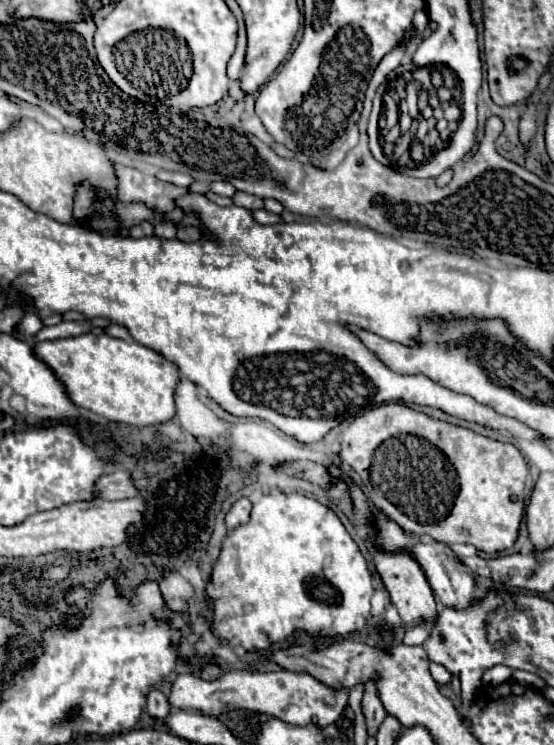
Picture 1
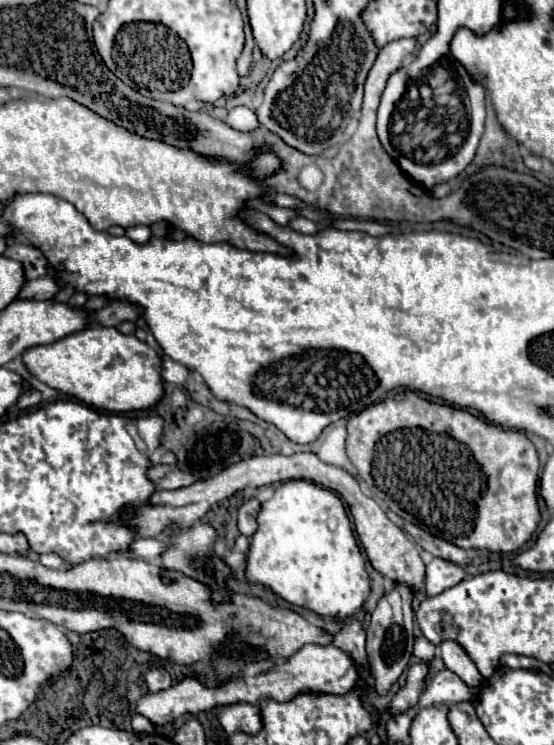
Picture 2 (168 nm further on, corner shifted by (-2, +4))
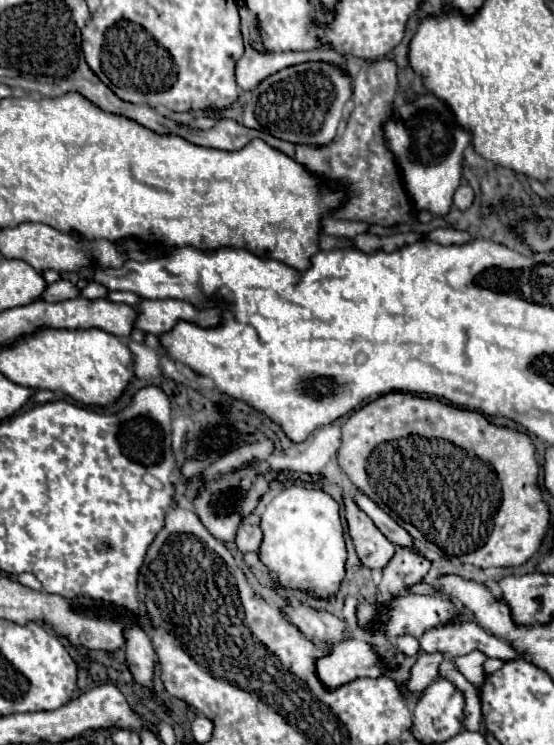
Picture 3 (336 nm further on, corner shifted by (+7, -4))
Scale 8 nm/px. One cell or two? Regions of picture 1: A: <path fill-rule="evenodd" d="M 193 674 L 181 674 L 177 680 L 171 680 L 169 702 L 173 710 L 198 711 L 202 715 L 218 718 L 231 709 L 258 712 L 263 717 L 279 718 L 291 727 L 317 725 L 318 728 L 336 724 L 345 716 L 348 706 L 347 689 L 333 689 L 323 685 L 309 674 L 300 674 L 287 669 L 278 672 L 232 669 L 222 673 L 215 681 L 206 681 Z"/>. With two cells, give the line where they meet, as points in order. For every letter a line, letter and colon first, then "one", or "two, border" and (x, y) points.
A: one

